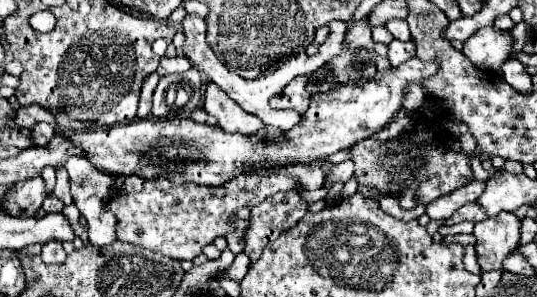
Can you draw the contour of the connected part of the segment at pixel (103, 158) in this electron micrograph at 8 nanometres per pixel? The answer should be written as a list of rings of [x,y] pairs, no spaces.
[[[416,57],[406,63],[378,71],[374,79],[362,85],[342,85],[328,93],[316,93],[310,97],[310,105],[300,113],[302,121],[282,131],[278,137],[266,137],[260,129],[254,135],[226,133],[218,125],[196,123],[188,117],[172,117],[162,121],[134,121],[128,125],[118,125],[112,129],[96,131],[72,131],[64,137],[78,149],[84,151],[86,159],[102,173],[118,175],[138,175],[142,179],[170,179],[174,183],[198,183],[220,187],[230,179],[250,173],[250,175],[272,175],[278,169],[290,165],[308,165],[310,161],[324,159],[336,151],[348,149],[354,141],[370,137],[380,131],[386,123],[396,117],[402,109],[404,87],[408,83],[418,83],[436,73],[436,65],[426,65]]]

